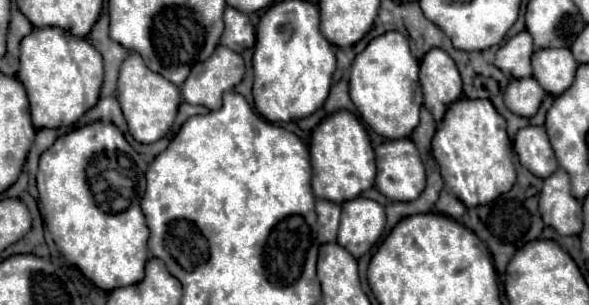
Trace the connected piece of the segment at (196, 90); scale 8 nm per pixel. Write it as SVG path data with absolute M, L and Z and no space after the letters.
M223 45L215 49L215 55L207 63L191 69L191 75L181 85L181 95L191 105L205 105L207 109L219 109L225 91L241 83L245 75L243 57Z

